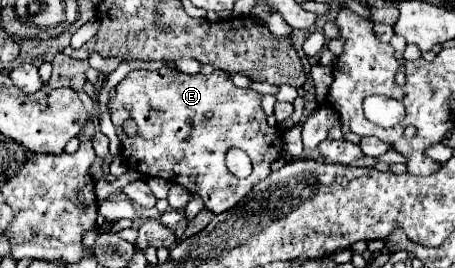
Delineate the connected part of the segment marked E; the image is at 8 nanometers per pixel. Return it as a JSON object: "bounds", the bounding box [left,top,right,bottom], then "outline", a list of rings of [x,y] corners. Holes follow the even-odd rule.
{"bounds":[109,69,283,213],"outline":[[[177,69],[153,73],[131,71],[115,87],[109,107],[121,139],[121,155],[127,163],[143,175],[179,183],[189,193],[201,195],[205,207],[213,213],[223,213],[231,209],[231,201],[243,199],[269,175],[271,163],[277,161],[283,151],[279,133],[265,121],[261,95],[251,89],[235,87],[225,71],[211,75],[185,75]],[[127,119],[133,119],[139,127],[135,137],[123,133]],[[229,147],[241,147],[251,157],[253,173],[249,177],[237,179],[225,167],[225,151]]]}

